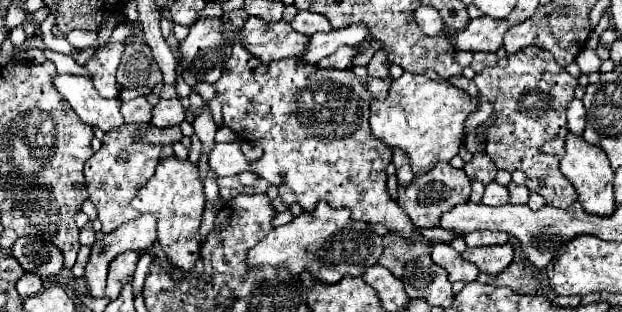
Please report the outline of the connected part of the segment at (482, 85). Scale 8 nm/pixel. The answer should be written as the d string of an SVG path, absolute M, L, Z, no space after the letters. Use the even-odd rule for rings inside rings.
M531 45L509 55L507 67L485 67L473 81L479 93L493 103L493 117L497 117L497 123L485 129L487 155L499 169L521 169L527 175L529 191L543 195L547 205L569 207L577 199L577 191L559 171L559 161L565 155L565 135L569 133L565 109L575 97L577 77L559 67L549 51Z

